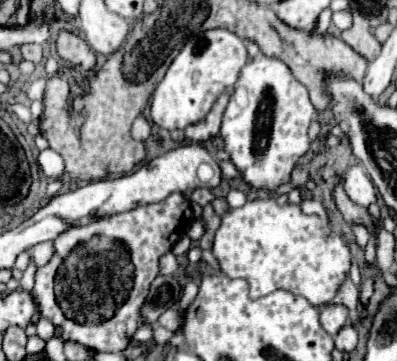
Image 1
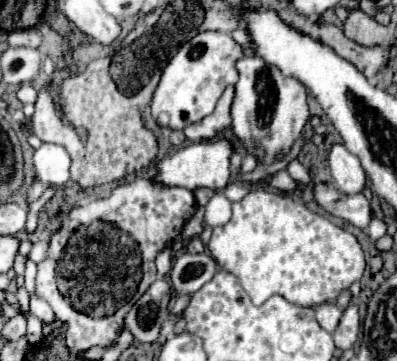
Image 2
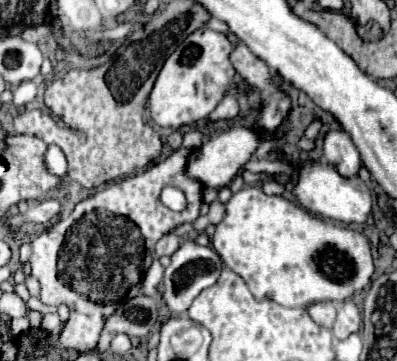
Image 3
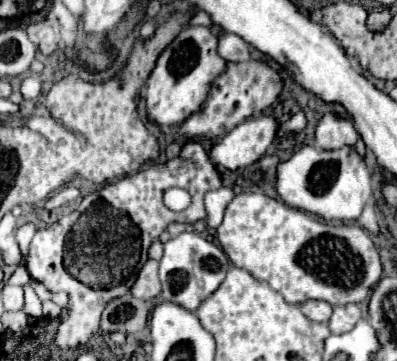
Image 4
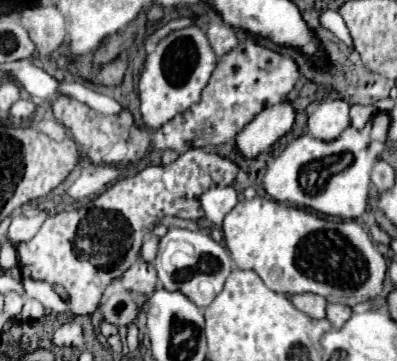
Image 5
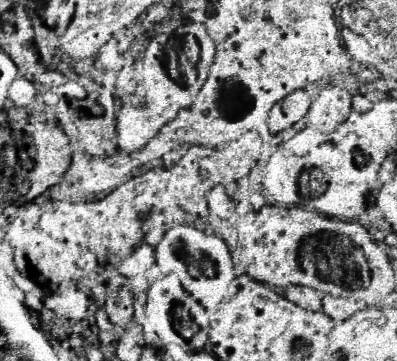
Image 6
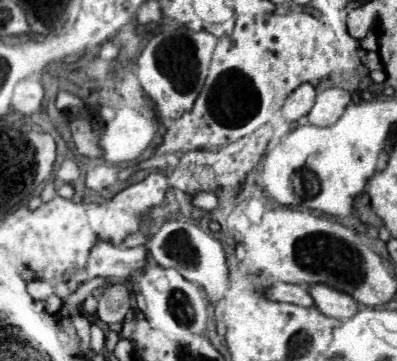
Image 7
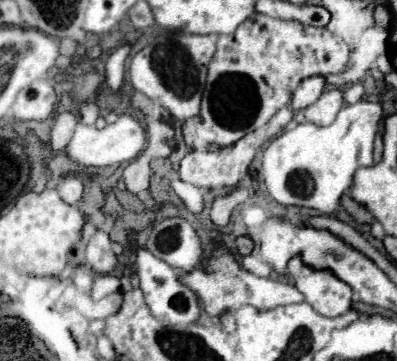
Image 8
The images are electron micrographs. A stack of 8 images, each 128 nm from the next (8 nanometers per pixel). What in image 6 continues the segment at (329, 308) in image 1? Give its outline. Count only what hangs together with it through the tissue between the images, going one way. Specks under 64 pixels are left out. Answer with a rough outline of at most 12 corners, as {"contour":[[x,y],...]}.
{"contour":[[304,286],[286,290],[286,298],[304,308],[320,308],[320,292]]}

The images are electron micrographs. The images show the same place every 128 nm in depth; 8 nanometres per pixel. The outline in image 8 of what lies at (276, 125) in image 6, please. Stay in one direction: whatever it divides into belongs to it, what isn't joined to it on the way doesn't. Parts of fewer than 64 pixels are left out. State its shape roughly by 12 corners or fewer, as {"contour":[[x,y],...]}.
{"contour":[[324,76],[302,80],[292,96],[292,108],[314,104],[326,86]]}

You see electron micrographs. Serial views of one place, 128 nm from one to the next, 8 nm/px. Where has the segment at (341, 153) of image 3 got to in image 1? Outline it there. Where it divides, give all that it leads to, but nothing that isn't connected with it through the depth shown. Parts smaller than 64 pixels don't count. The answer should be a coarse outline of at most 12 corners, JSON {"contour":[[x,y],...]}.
{"contour":[[362,164],[346,168],[344,190],[358,206],[376,202]]}

